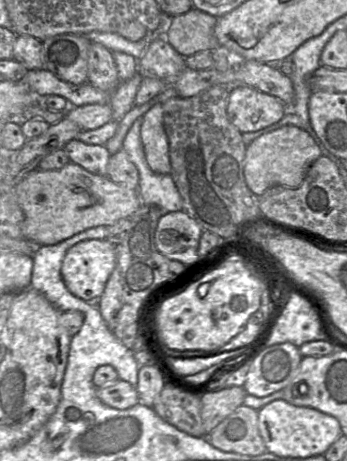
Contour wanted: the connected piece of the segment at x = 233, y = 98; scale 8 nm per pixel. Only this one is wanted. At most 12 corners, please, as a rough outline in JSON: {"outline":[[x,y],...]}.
{"outline":[[241,84],[227,115],[241,132],[279,122],[288,107]]}

